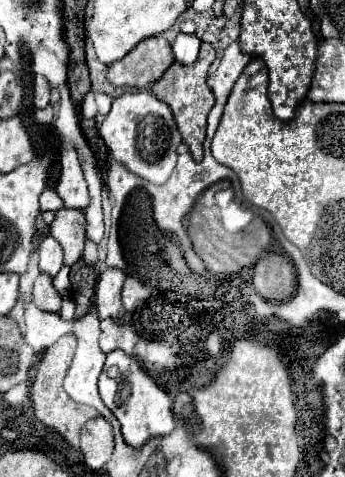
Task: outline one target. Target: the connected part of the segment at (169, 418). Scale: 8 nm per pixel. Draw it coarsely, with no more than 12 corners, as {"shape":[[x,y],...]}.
{"shape":[[123,351],[99,393],[139,449],[175,429],[169,395]]}

